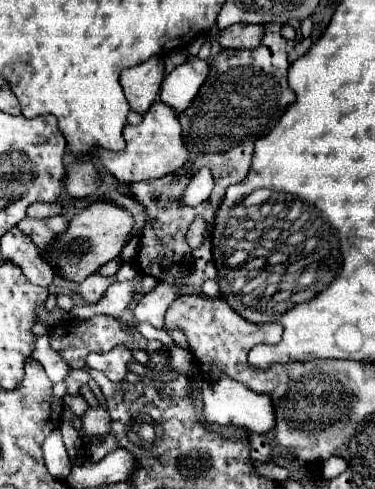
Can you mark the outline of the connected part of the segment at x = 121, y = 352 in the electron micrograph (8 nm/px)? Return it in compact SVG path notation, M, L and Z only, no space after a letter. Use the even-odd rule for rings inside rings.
M117 346L113 350L113 354L109 354L107 358L113 358L113 380L125 378L125 374L129 372L127 370L127 362L133 358L131 350L125 350L125 346Z

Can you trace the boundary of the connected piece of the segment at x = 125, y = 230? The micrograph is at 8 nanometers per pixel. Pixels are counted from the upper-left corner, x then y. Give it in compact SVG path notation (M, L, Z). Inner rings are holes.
M99 200L99 202L91 204L89 208L85 208L81 214L77 214L69 222L69 230L63 236L59 236L57 242L51 244L51 254L45 258L55 268L59 268L59 272L65 278L69 278L73 282L81 282L87 276L95 274L103 264L107 264L109 260L113 260L121 254L121 250L129 242L133 224L135 222L133 222L131 212L115 206L109 200Z

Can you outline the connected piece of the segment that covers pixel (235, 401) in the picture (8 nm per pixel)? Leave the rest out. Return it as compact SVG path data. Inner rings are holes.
M221 376L217 382L203 388L203 416L207 424L243 426L255 434L267 434L275 428L275 410L269 394L257 394L241 382Z

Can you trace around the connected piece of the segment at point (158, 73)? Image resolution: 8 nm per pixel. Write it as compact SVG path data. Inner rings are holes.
M157 56L121 72L123 92L127 96L129 106L137 112L147 112L147 108L157 100L161 82L163 82L163 60Z

